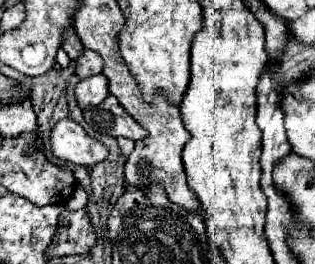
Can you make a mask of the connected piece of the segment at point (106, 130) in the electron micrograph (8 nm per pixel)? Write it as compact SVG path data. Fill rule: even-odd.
M109 96L95 108L83 110L83 118L85 118L87 126L99 134L107 134L107 136L115 136L115 138L125 136L135 142L147 136L147 132L141 130L141 126L125 112L125 108L121 108L121 104L117 102L115 96Z

